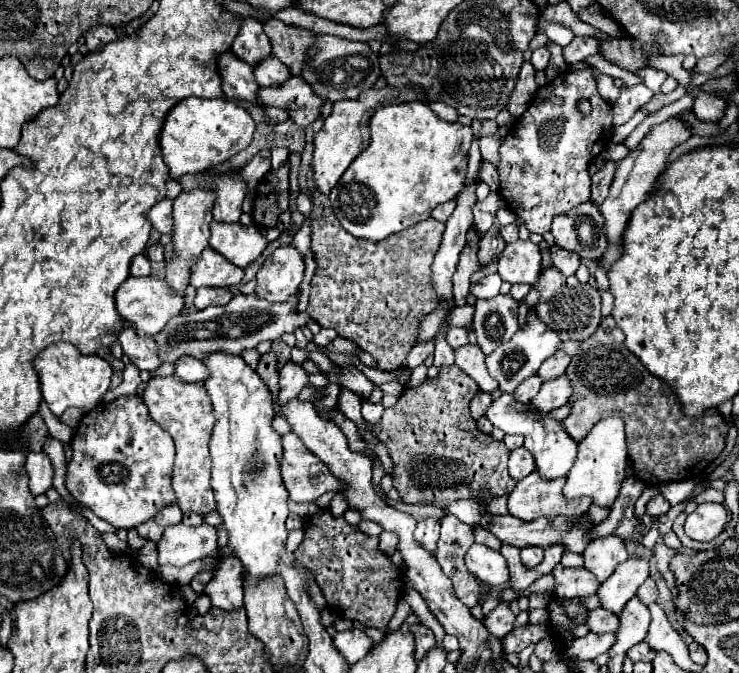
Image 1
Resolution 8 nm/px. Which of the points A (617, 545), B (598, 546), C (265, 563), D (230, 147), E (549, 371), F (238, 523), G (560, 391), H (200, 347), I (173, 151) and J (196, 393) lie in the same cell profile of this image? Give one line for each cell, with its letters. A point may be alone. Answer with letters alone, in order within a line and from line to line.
A B
C F
D I
E
G
H
J

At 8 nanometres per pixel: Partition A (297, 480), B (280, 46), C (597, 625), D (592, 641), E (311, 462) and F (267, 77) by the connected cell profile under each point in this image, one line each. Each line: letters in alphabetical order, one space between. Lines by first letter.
A E
B
C
D
F

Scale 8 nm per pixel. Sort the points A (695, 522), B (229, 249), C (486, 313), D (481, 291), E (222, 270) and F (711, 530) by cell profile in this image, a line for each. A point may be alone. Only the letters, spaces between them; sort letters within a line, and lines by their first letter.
A F
B
C
D
E

